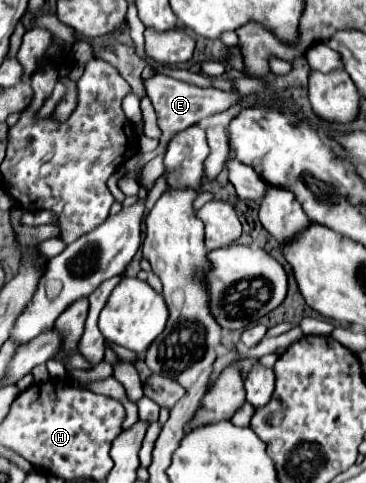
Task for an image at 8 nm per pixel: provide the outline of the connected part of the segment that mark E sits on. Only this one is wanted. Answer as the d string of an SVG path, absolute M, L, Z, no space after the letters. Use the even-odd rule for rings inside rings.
M153 75L153 77L147 77L143 79L143 87L147 91L147 97L151 99L153 107L155 107L155 113L157 113L157 123L163 131L163 137L159 141L159 147L157 151L153 153L143 153L143 155L135 155L131 157L125 165L127 165L127 175L135 177L137 169L143 167L147 161L151 161L155 155L159 155L163 149L167 149L167 143L169 139L173 137L175 131L181 131L181 129L187 129L195 123L199 123L201 119L205 119L207 115L215 115L215 113L221 113L221 111L237 111L241 107L241 97L235 95L235 93L227 93L227 91L221 91L221 89L203 89L203 87L197 87L197 85L191 85L191 83L185 83L185 81L177 81L177 79L171 79L171 77L165 77L165 75Z

